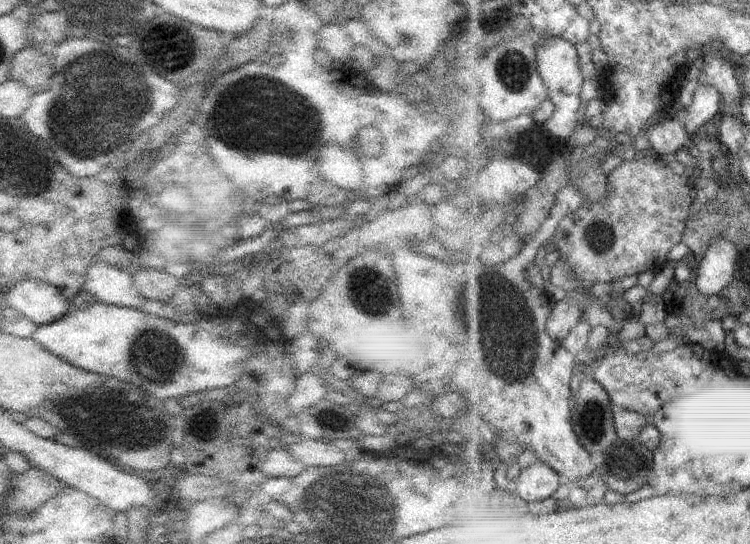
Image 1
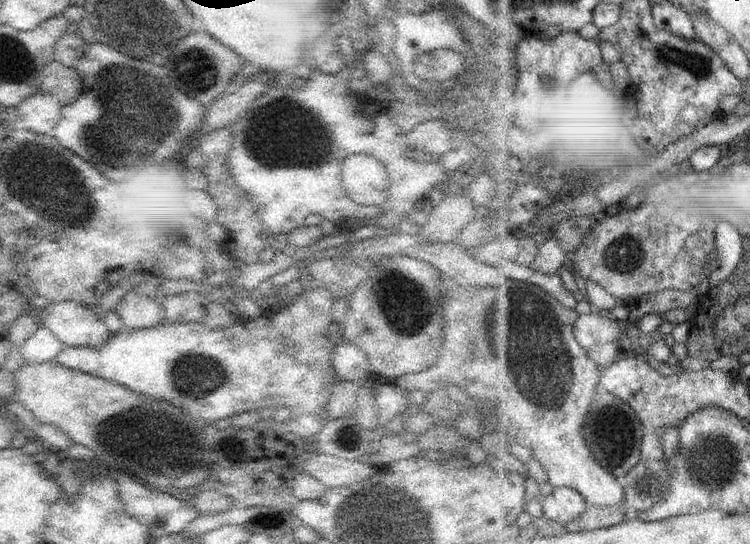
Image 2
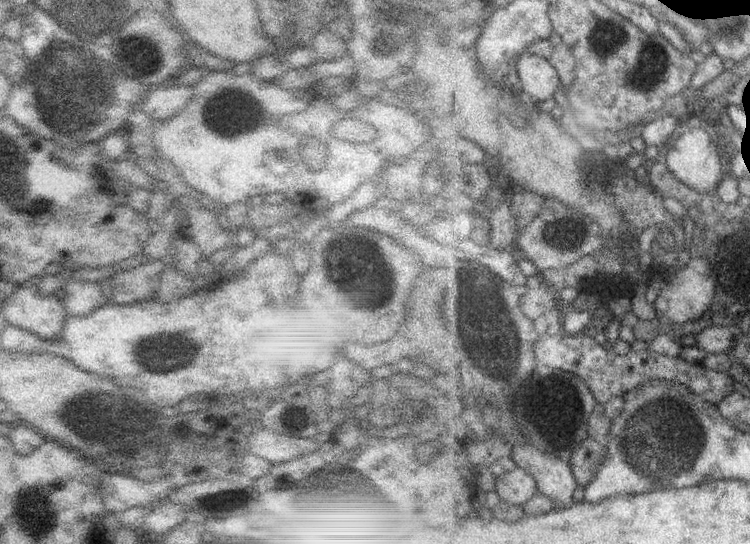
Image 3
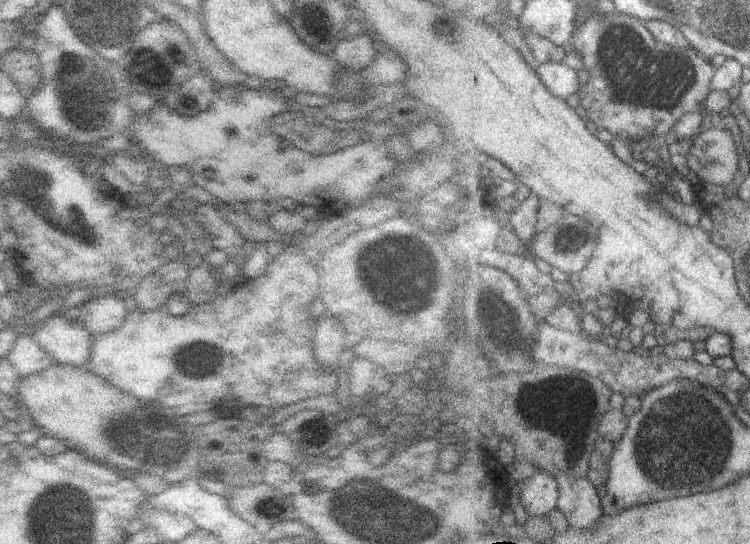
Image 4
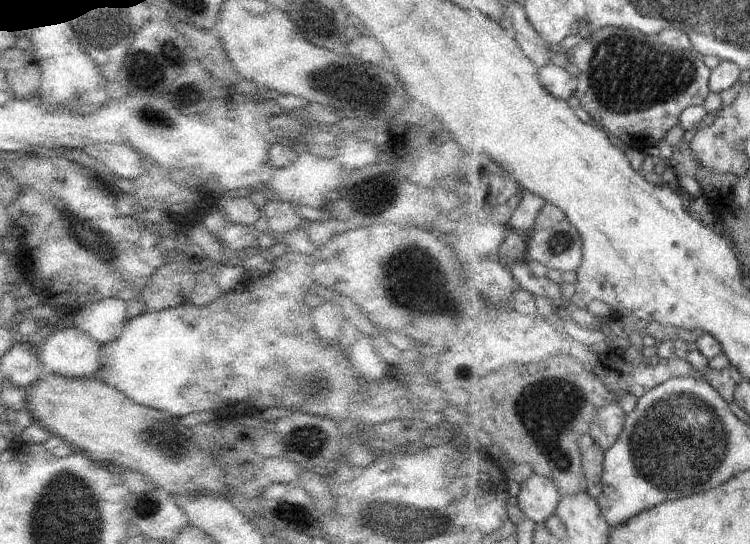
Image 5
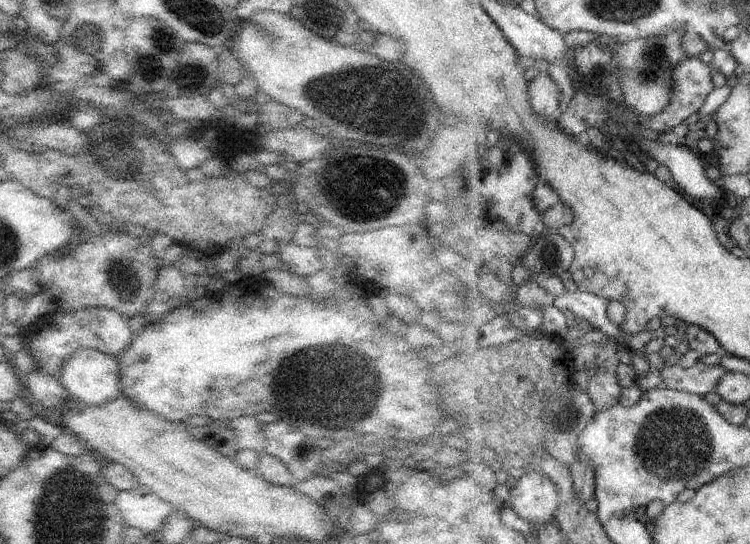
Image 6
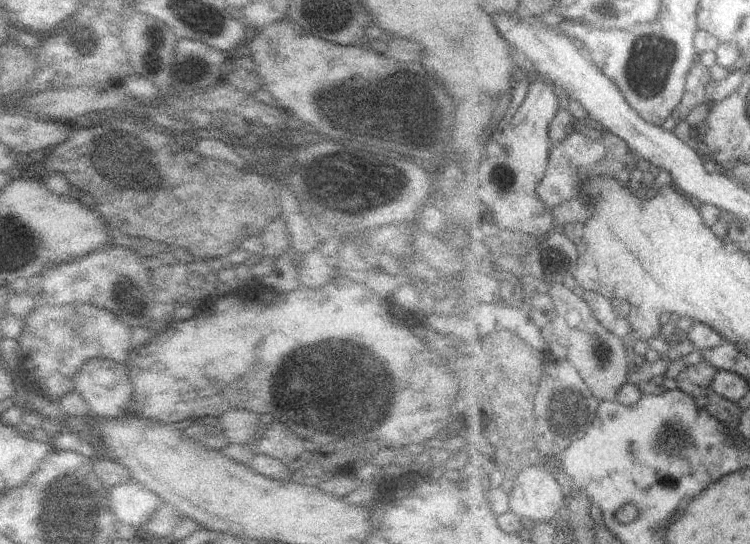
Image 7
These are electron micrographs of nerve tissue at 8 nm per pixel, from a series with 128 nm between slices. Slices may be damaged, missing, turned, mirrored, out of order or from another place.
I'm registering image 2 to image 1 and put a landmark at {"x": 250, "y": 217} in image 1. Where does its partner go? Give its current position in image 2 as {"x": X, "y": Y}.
{"x": 280, "y": 234}

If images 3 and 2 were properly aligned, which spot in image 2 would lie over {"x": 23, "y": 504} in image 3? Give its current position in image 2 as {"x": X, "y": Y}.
{"x": 73, "y": 527}

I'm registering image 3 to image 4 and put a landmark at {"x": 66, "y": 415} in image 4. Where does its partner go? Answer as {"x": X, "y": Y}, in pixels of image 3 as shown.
{"x": 45, "y": 407}

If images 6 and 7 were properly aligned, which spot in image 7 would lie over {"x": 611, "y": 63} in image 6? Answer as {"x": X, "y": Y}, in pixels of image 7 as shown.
{"x": 611, "y": 63}

